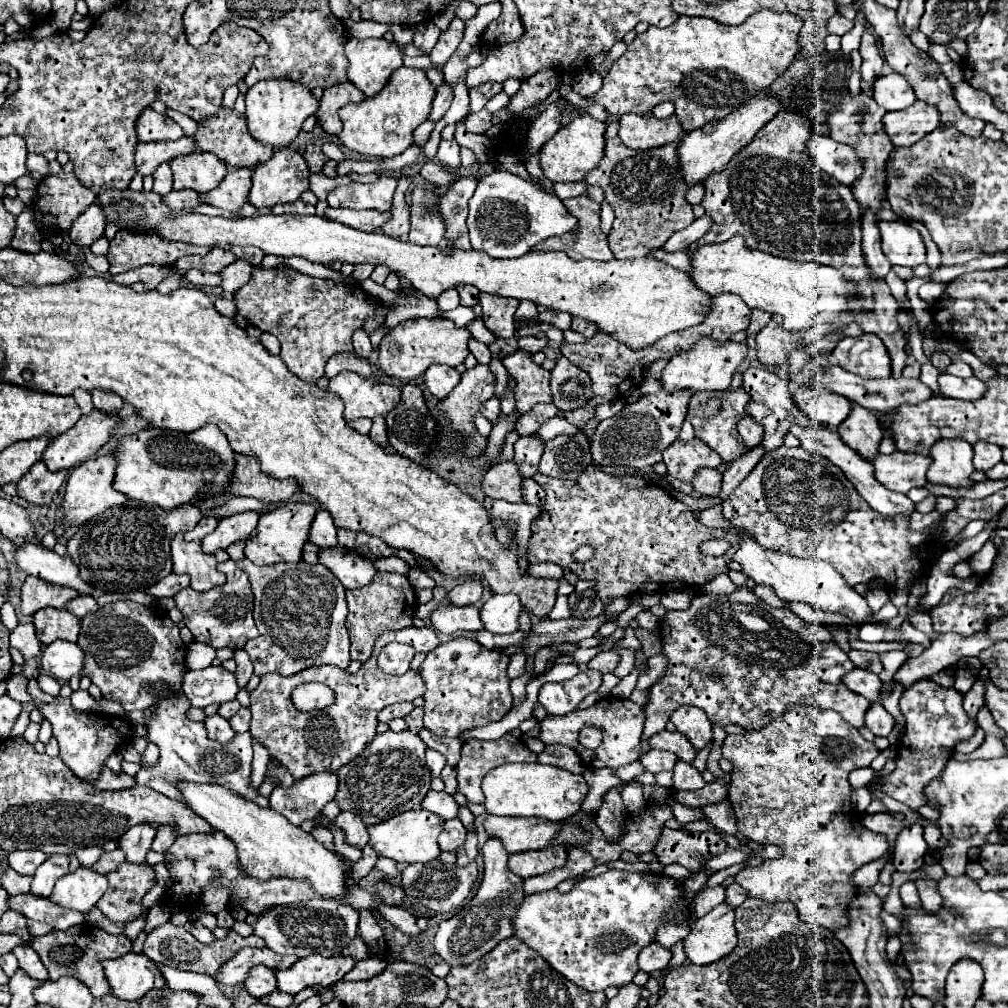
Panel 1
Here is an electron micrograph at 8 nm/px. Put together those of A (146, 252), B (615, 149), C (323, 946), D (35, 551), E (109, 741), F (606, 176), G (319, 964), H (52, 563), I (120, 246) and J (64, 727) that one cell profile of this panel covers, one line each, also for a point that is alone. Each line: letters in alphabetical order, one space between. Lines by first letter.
A I
B F
C
D H
E J
G

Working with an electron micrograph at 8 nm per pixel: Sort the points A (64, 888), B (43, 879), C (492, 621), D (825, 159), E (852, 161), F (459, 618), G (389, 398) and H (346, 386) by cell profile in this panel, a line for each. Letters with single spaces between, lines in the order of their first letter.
A
B
C
D E
F
G H

